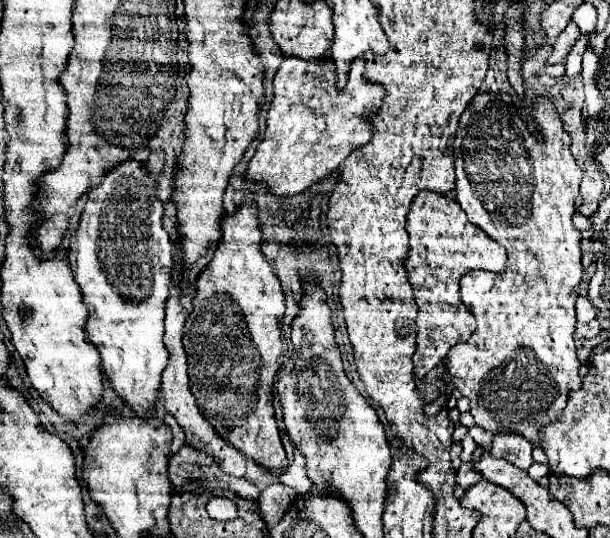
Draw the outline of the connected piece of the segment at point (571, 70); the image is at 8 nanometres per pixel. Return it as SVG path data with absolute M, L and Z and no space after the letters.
M581 35L565 59L565 75L577 76L582 72L582 57L587 49L587 37Z

